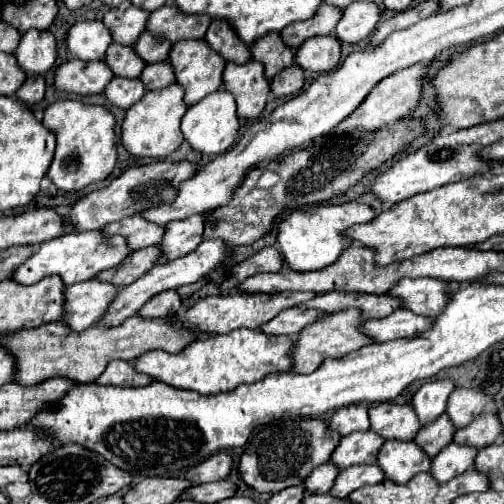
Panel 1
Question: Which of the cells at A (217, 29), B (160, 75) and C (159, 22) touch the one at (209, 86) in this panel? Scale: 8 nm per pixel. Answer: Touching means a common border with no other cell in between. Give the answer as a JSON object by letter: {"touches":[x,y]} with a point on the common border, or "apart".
{"A":{"touches":[214,49]},"B":{"touches":[172,69]},"C":{"touches":[188,38]}}

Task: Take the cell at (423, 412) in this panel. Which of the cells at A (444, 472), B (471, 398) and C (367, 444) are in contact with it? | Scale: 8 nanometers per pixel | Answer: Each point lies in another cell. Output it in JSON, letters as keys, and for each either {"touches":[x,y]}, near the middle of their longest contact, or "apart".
{"A":"apart","B":{"touches":[447,399]},"C":"apart"}

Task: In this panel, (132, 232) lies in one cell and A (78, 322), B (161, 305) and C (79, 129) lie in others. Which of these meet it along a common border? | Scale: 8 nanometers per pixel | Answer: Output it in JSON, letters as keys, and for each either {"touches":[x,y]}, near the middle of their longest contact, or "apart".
{"A":"apart","B":"apart","C":"apart"}

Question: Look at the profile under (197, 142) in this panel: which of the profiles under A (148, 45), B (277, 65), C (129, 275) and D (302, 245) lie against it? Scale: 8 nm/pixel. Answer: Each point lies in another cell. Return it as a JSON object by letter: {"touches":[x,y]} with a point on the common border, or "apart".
{"A":"apart","B":"apart","C":"apart","D":"apart"}

